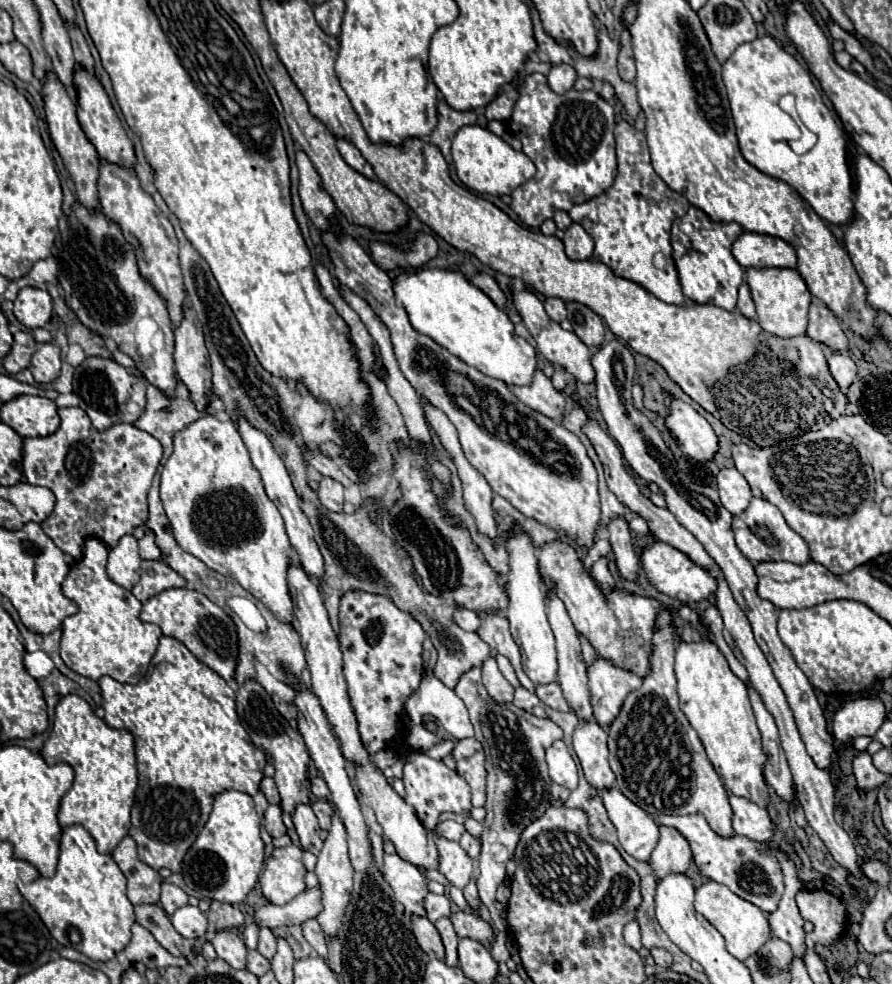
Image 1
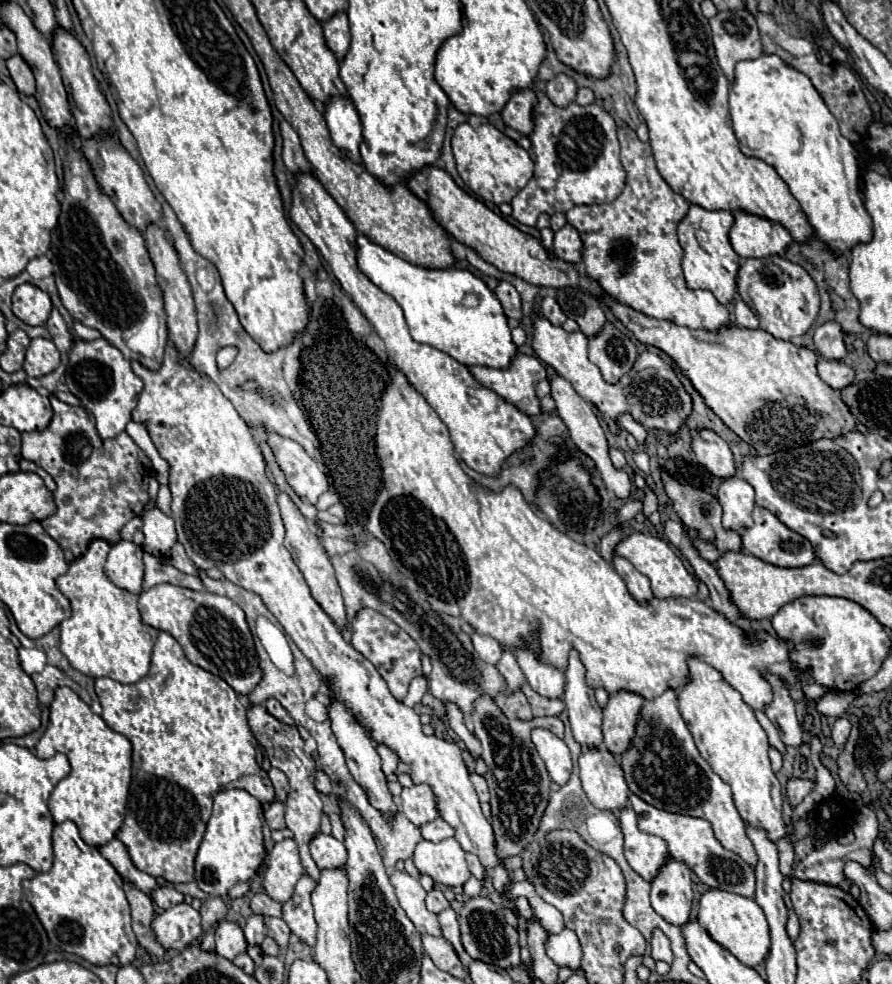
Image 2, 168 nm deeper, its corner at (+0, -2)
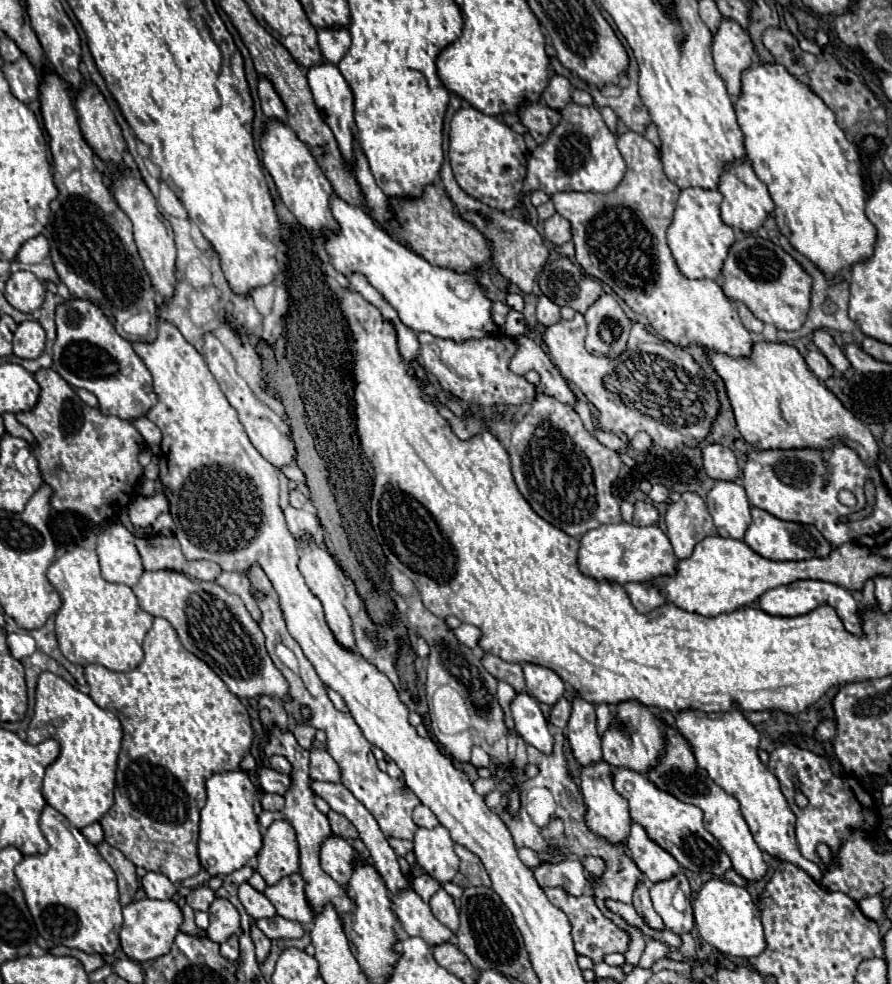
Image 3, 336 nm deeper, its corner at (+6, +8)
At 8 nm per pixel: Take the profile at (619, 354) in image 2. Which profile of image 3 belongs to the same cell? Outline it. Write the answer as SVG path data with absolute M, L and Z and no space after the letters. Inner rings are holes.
M602 294L584 314L588 334L586 334L586 350L594 356L616 358L624 352L628 334L632 328L630 318L618 306L618 302Z

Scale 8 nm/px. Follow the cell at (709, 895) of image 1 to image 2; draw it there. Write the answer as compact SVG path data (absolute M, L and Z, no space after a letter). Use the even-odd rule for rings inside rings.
M708 890L700 898L698 922L712 936L712 940L716 940L728 952L732 952L744 966L754 968L762 964L764 958L768 956L768 946L770 946L768 922L764 918L764 912L752 898L744 898L740 894L724 890Z

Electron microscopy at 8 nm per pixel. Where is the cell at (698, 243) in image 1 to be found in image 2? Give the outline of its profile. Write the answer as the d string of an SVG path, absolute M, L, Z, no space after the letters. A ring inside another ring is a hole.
M692 204L684 220L678 224L678 238L684 248L682 270L686 286L696 290L710 290L720 304L728 304L736 294L736 274L740 266L740 256L734 252L728 232L734 224L730 210L704 210L702 206Z

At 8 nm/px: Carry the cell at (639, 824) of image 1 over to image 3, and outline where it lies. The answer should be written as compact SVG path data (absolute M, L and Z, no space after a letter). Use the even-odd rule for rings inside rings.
M636 822L630 824L626 850L632 862L642 870L642 874L650 882L668 880L670 876L680 872L680 864L664 848L660 848L654 840L650 840L646 830Z

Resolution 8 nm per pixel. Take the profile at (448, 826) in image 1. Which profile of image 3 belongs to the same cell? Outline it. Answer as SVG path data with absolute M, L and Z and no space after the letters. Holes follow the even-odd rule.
M420 804L414 810L414 822L416 822L416 826L424 826L424 828L434 828L434 826L440 824L438 818L434 816L434 812L428 806L424 806L424 804Z

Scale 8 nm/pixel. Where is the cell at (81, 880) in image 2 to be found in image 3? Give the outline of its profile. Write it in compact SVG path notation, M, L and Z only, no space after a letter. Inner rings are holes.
M46 806L40 816L40 828L50 844L48 852L42 856L24 856L24 860L14 870L24 892L26 904L30 908L30 914L34 916L38 934L54 944L78 948L88 954L114 954L120 948L122 928L122 906L118 902L114 870L106 864L96 846L92 846L78 828L70 826L70 822L58 810Z

